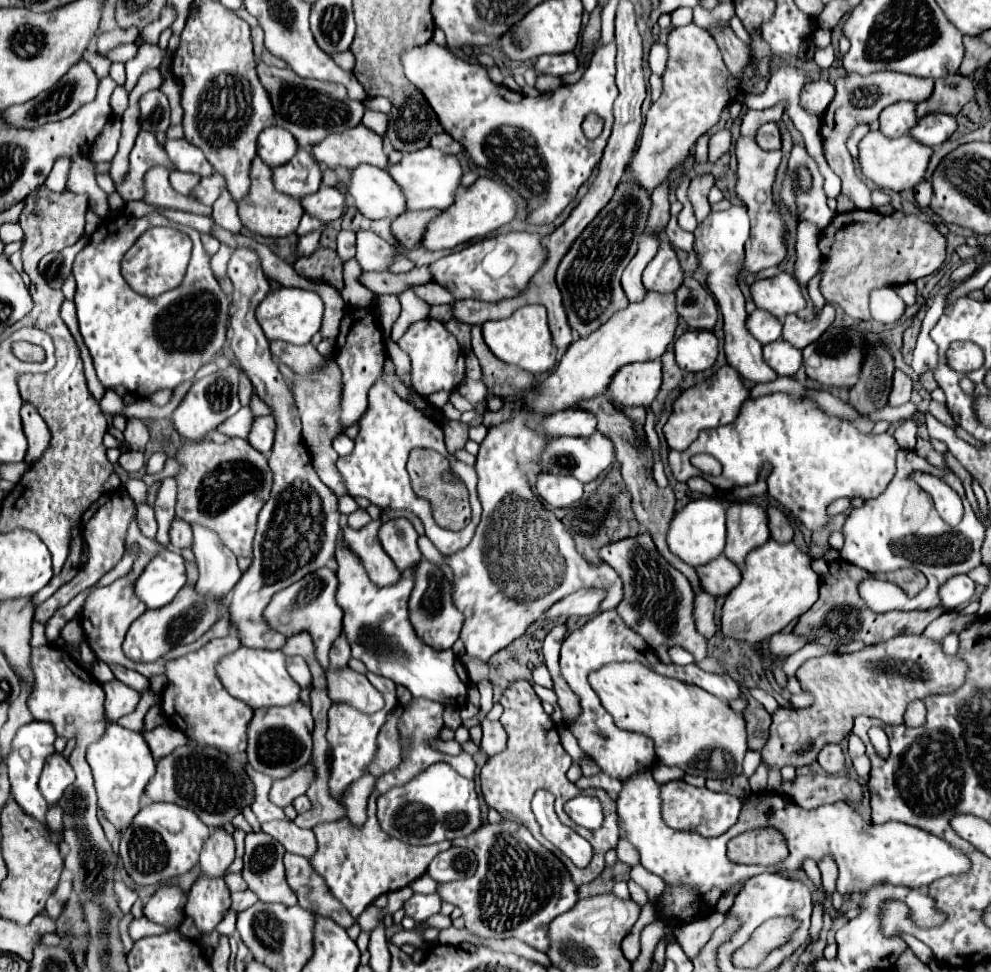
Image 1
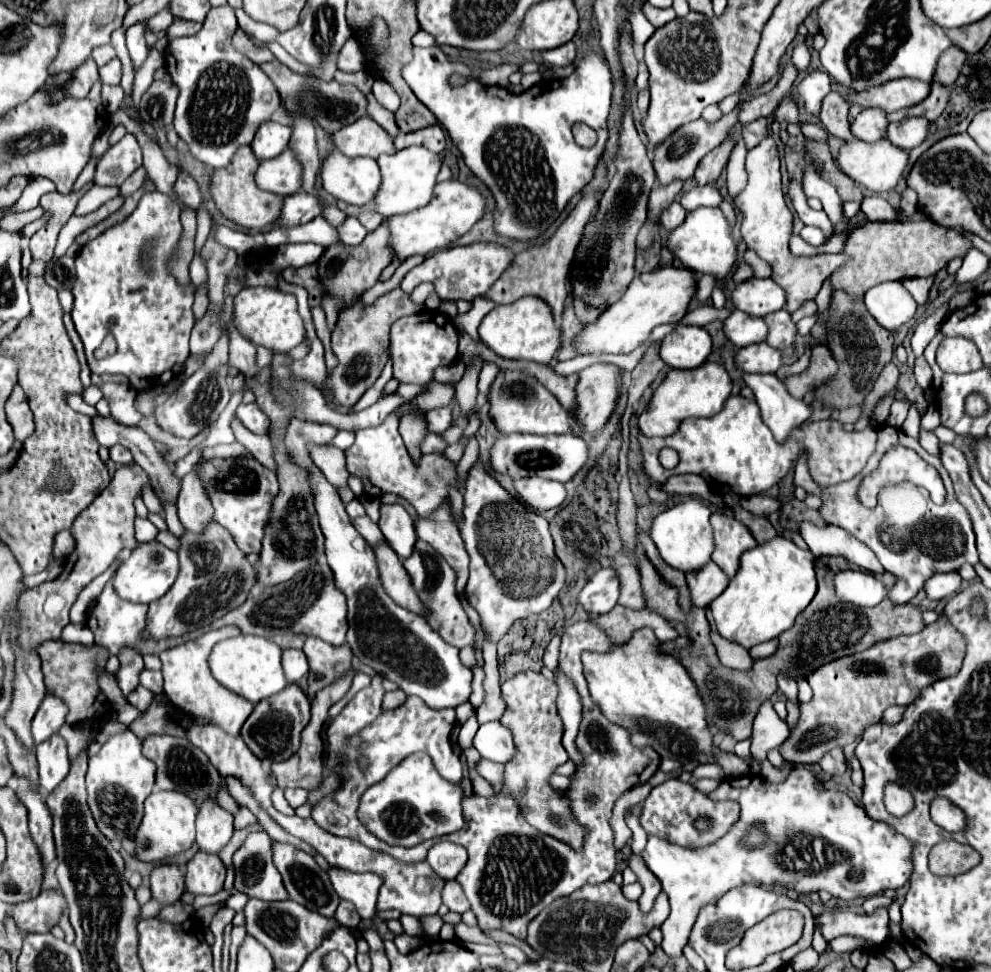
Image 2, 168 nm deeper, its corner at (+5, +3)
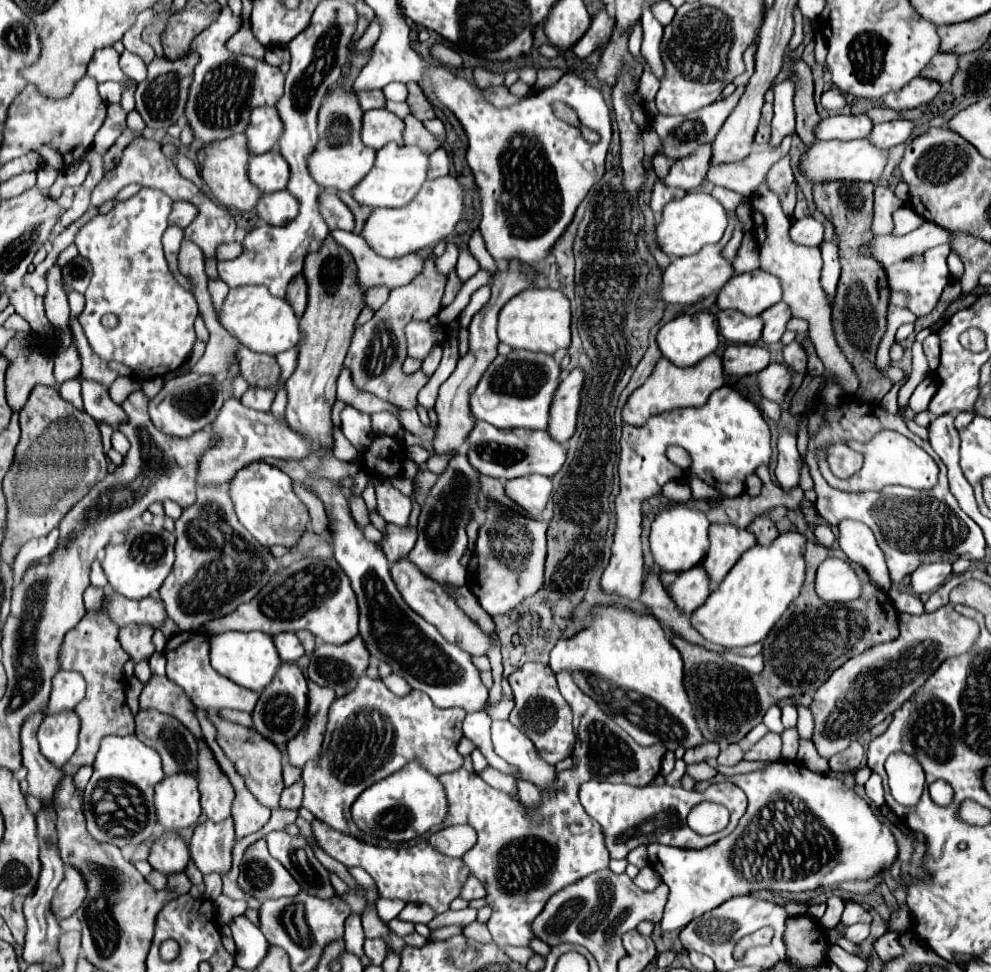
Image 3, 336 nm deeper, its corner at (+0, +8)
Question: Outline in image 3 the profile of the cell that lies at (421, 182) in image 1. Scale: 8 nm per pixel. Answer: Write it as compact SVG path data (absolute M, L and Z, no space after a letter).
M388 143L376 153L376 163L372 171L354 187L352 195L360 205L368 207L404 207L418 195L422 183L428 179L428 159L430 153L414 145L396 145Z

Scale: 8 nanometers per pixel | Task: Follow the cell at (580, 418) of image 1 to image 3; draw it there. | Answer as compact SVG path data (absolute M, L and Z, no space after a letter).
M514 349L510 355L498 355L486 369L478 387L470 395L470 407L476 419L502 429L548 429L554 389L560 383L560 365L546 353Z

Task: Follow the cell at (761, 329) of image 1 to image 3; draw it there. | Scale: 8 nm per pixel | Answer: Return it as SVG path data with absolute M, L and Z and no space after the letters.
M724 309L718 313L720 333L730 343L756 343L762 337L762 319L748 317L736 309Z

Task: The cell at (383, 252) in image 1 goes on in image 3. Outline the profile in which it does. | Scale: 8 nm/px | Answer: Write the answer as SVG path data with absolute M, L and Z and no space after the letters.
M324 189L320 211L330 229L354 231L354 215L350 215L350 209L338 199L334 189Z

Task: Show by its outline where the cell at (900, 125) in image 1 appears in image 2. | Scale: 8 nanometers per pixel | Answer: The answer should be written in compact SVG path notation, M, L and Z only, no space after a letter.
M865 108L857 114L851 124L851 134L863 142L875 142L885 136L885 128L889 126L887 114L879 108Z

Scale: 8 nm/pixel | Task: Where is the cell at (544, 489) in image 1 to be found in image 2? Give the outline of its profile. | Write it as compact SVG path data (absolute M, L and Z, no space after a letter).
M519 478L513 482L519 494L519 500L533 512L551 510L565 502L567 492L561 482L545 478Z

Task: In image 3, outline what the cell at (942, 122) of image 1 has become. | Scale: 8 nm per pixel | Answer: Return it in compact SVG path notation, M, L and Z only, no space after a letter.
M902 119L902 121L888 121L888 123L874 125L874 129L872 129L868 139L880 149L890 149L890 147L906 143L914 129L916 129L916 125L912 121L906 121L906 119Z

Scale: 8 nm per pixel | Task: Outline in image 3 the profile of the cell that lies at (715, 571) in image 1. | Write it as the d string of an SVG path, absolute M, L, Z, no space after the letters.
M702 565L680 573L660 573L660 581L676 607L684 613L694 613L712 593L710 577Z

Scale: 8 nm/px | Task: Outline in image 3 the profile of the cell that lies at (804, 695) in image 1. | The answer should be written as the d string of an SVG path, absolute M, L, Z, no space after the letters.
M784 703L780 709L782 709L782 723L786 725L786 729L796 727L796 717L798 717L796 707L792 703Z

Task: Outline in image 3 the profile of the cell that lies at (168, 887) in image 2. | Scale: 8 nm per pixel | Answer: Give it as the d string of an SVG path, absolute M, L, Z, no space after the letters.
M164 831L158 835L156 843L152 845L148 861L162 875L182 873L182 871L186 871L186 865L190 861L188 845L182 841L180 835L176 835L176 833L170 835L170 831Z

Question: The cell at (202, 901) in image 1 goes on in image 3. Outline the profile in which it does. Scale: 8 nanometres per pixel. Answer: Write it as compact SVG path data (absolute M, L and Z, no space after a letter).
M232 819L222 823L202 823L196 827L190 841L190 855L202 875L218 873L226 875L232 867L232 845L234 845Z

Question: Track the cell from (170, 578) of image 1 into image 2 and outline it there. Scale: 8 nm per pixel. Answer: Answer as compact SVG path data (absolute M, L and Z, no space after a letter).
M153 540L153 542L137 544L131 550L131 556L117 566L111 582L113 582L113 588L115 588L119 598L123 598L127 602L135 602L135 604L139 604L139 602L149 604L153 600L159 600L173 586L177 572L179 572L177 552L169 550L161 542Z

